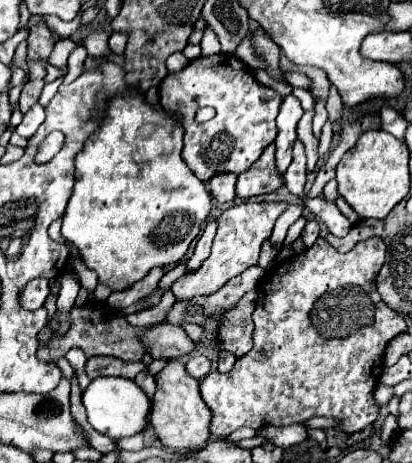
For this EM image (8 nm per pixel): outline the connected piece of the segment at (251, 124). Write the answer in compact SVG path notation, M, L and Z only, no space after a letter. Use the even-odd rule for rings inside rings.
M220 52L214 56L200 56L188 62L180 72L168 74L158 90L162 108L182 116L182 126L186 130L182 158L202 182L224 172L242 174L260 158L264 148L272 144L278 134L276 116L282 96L260 84L252 70L234 54L226 56ZM200 106L216 108L216 116L206 124L194 120Z

